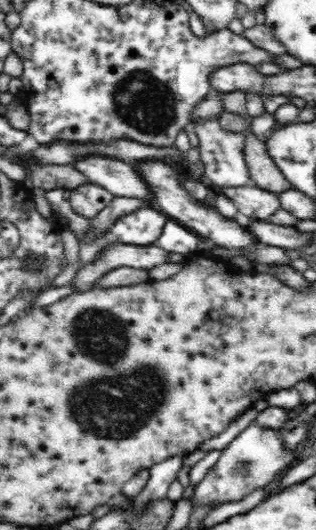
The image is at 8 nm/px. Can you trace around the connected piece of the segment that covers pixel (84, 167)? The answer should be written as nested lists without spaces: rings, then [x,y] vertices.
[[[91,155],[81,159],[76,164],[76,169],[87,177],[89,183],[101,185],[116,197],[141,199],[148,205],[152,202],[152,191],[149,191],[148,184],[130,164],[101,155]]]

